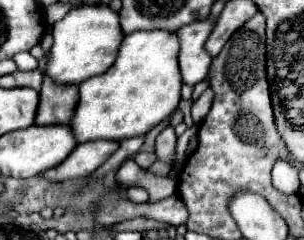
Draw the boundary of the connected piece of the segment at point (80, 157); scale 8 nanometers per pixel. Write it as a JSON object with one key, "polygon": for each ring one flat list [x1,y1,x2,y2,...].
{"polygon":[[89,141,87,145,79,145,57,169,51,169,43,175,49,177,51,181,89,177,117,149,119,149,119,143,115,143,115,141]]}

